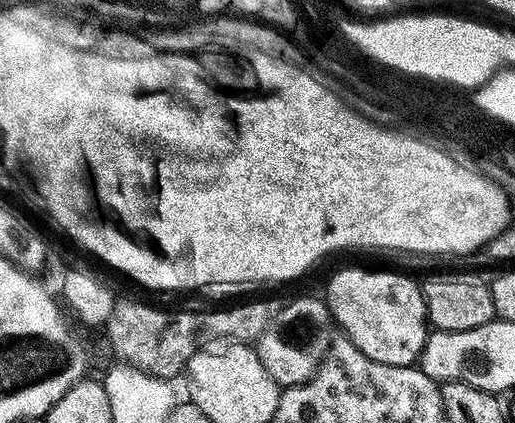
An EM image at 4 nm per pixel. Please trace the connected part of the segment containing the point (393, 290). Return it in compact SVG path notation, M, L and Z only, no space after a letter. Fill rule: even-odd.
M347 267L339 271L327 283L325 294L327 308L331 317L340 328L345 330L346 338L351 339L361 351L381 361L385 365L410 367L420 362L420 356L426 349L429 336L429 318L422 286L414 283L407 275L398 275L395 271L362 271L359 267Z

